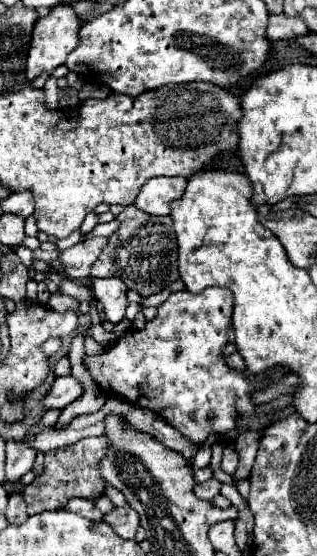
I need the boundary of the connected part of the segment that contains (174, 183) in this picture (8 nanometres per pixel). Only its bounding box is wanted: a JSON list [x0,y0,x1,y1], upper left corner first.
[135,177,187,215]

